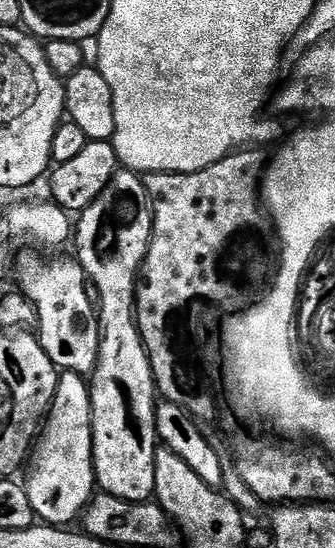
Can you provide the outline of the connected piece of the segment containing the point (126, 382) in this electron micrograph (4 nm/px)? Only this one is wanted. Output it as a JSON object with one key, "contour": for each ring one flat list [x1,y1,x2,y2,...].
{"contour":[[118,169,109,186,75,218,75,257,85,269,85,277,95,291,97,321,101,323,101,343,97,367,88,379,93,421,93,471,104,493,128,502,147,502,154,497,155,456,159,449,157,404,159,395,141,333,137,327,137,283,141,266,153,235,153,206,142,175,136,170]]}

